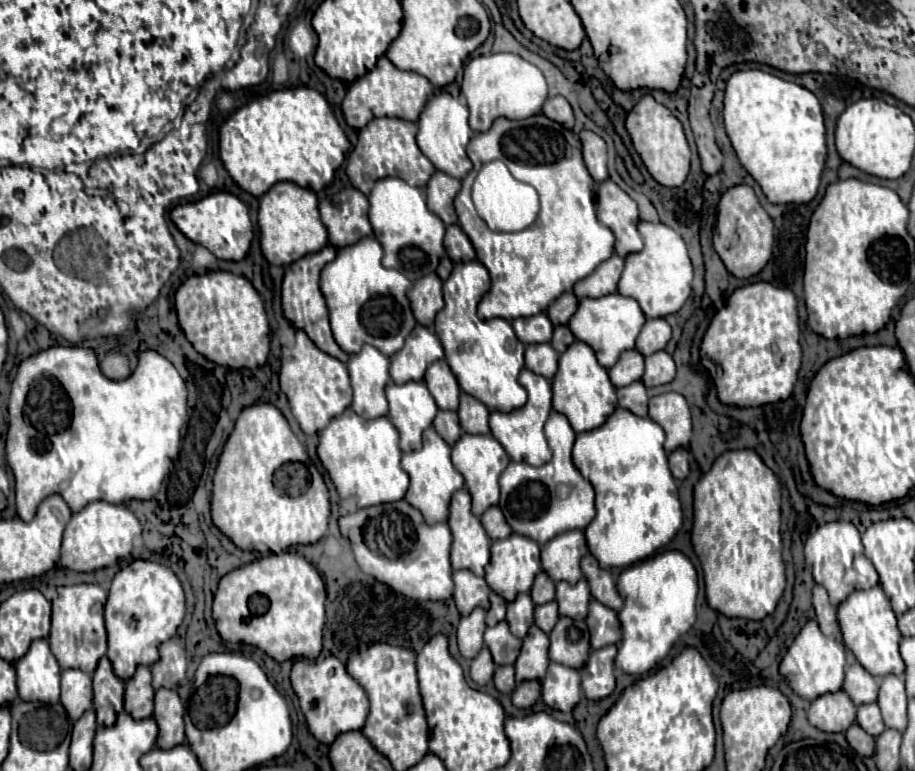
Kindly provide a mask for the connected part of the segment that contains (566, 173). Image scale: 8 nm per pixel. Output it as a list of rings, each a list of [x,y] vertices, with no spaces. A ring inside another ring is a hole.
[[[535,114],[531,118],[517,120],[517,122],[499,118],[487,132],[479,132],[471,138],[471,142],[467,144],[467,156],[473,162],[473,170],[461,180],[463,186],[455,198],[455,212],[459,216],[459,226],[471,238],[471,244],[477,252],[479,262],[491,274],[491,288],[487,294],[481,296],[477,306],[479,318],[515,320],[523,316],[541,314],[547,310],[547,306],[555,298],[559,298],[559,294],[563,294],[563,290],[571,290],[571,286],[579,278],[585,278],[587,274],[591,274],[591,270],[595,270],[599,262],[605,262],[613,254],[615,236],[611,234],[611,230],[607,230],[607,226],[599,224],[595,216],[597,182],[589,176],[581,156],[581,142],[571,130],[563,128],[557,122],[551,122],[543,114]],[[491,160],[501,160],[503,164],[507,164],[507,168],[517,180],[531,184],[539,194],[539,202],[541,202],[539,216],[529,228],[521,232],[493,232],[485,224],[485,220],[479,218],[475,212],[475,206],[471,202],[471,186],[479,168]]]

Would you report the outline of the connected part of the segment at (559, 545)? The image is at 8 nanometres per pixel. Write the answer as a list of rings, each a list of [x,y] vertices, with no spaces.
[[[569,530],[553,538],[553,542],[541,548],[541,568],[553,578],[553,582],[579,582],[583,572],[579,568],[581,558],[587,552],[585,536],[581,530]]]

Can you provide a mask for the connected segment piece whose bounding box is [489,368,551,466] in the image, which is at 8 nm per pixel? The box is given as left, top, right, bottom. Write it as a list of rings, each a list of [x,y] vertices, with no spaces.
[[[523,368],[519,374],[519,384],[527,390],[529,400],[525,406],[511,410],[511,412],[491,412],[489,414],[489,428],[491,436],[507,450],[511,460],[515,462],[525,462],[531,466],[541,466],[543,462],[551,460],[551,450],[547,446],[545,434],[543,434],[543,424],[549,418],[551,412],[551,384],[547,378],[533,374],[531,370]]]

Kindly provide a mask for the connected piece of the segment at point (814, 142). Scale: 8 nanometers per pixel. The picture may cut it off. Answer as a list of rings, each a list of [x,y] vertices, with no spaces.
[[[745,70],[745,72],[735,72],[727,80],[723,102],[725,102],[723,120],[725,120],[727,136],[737,152],[741,166],[761,186],[767,200],[771,204],[811,202],[817,194],[821,172],[825,168],[825,156],[827,156],[825,124],[823,124],[823,112],[819,100],[809,90],[805,90],[795,82],[781,80],[761,70]]]

